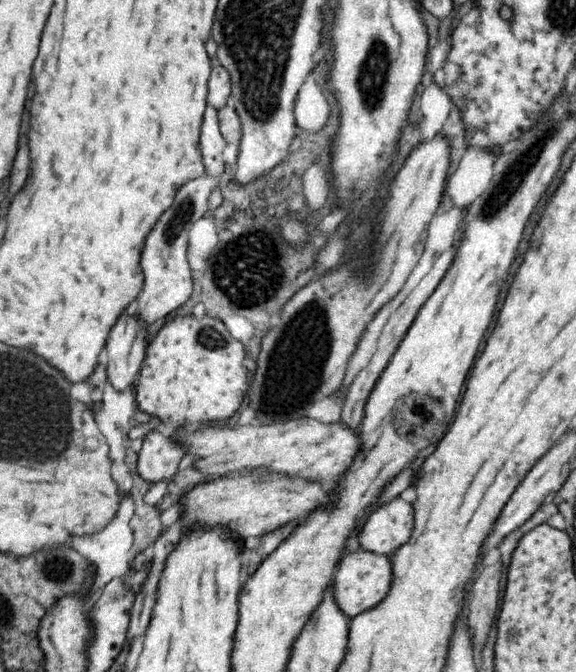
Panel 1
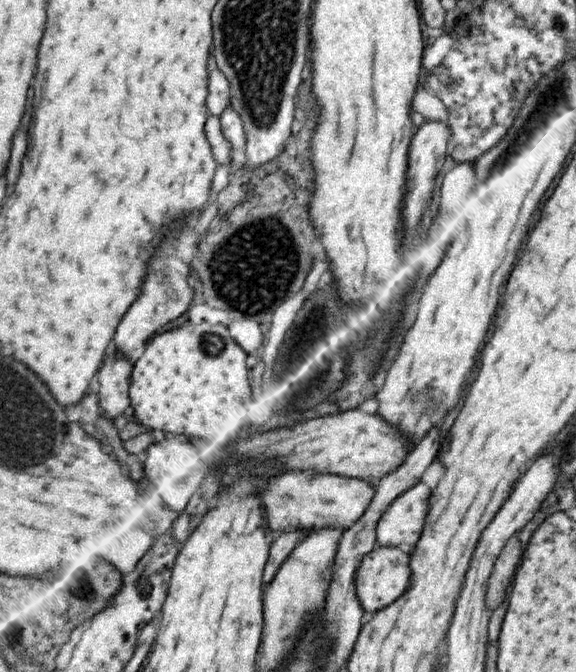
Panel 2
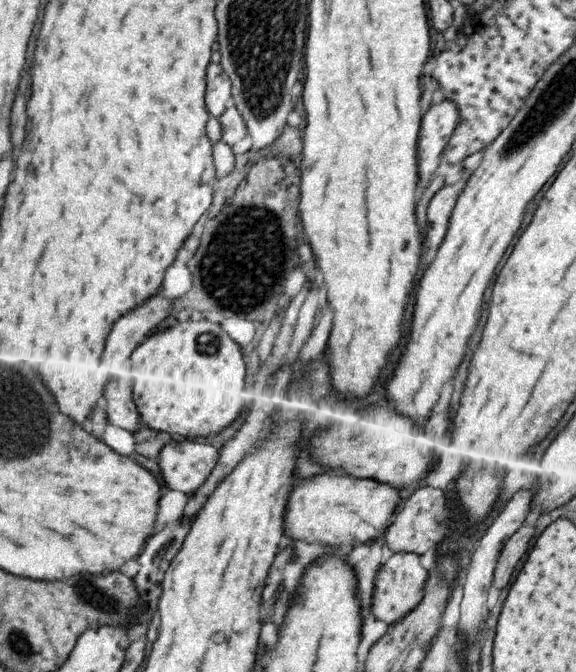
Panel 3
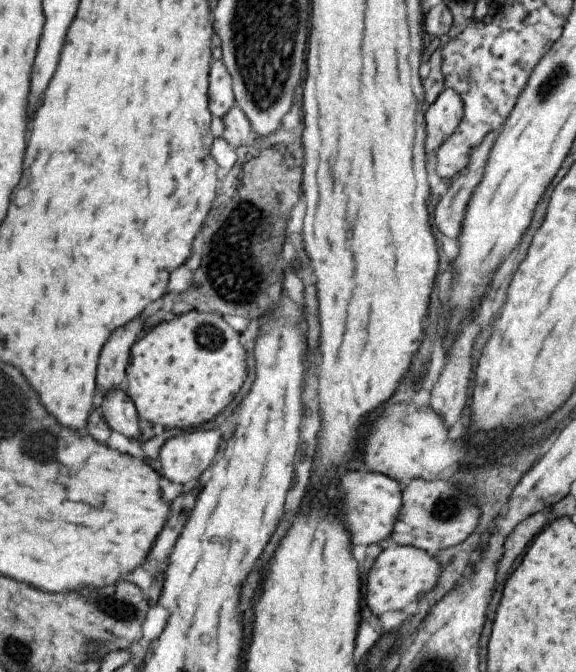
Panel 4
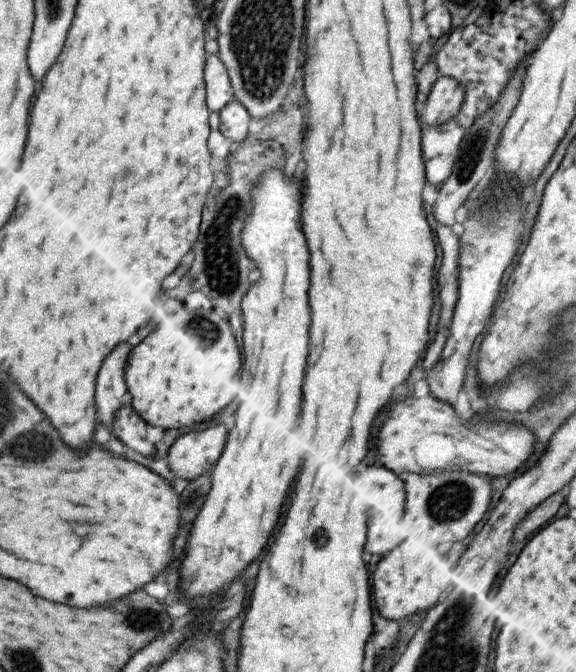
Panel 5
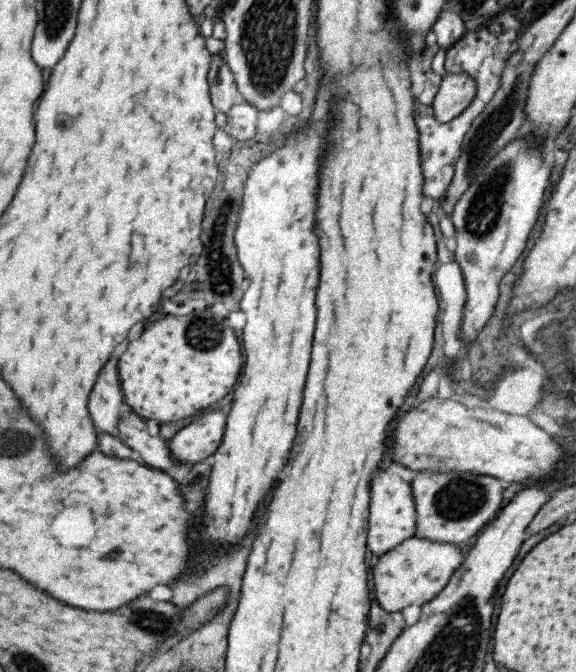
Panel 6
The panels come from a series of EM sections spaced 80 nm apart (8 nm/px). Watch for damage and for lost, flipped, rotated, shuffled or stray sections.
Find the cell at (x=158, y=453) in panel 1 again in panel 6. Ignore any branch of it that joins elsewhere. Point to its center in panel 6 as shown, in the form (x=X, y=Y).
(x=196, y=442)

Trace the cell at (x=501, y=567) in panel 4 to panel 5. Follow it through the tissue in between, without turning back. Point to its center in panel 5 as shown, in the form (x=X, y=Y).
(x=538, y=517)

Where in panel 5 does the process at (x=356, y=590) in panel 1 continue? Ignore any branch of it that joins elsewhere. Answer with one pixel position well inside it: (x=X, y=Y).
(x=409, y=580)

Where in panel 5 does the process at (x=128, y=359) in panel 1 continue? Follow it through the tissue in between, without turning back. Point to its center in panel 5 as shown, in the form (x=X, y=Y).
(x=126, y=426)

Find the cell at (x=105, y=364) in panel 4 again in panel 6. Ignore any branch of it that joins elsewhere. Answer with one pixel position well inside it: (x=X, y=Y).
(x=106, y=396)

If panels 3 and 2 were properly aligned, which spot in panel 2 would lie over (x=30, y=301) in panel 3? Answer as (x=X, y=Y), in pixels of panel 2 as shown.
(x=25, y=303)

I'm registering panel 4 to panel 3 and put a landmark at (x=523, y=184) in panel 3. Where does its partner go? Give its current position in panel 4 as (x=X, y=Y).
(x=529, y=186)

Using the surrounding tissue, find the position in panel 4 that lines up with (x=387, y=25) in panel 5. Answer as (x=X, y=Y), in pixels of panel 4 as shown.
(x=391, y=29)

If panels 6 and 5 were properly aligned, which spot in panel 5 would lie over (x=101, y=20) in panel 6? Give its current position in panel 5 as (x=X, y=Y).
(x=97, y=16)

